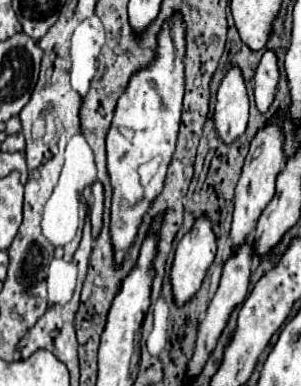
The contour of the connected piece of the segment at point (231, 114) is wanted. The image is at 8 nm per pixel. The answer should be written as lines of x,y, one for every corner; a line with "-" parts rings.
233,67
225,75
221,87
217,89
213,123
219,139
231,145
239,135
245,133
247,117
249,117
249,97
245,91
241,71

